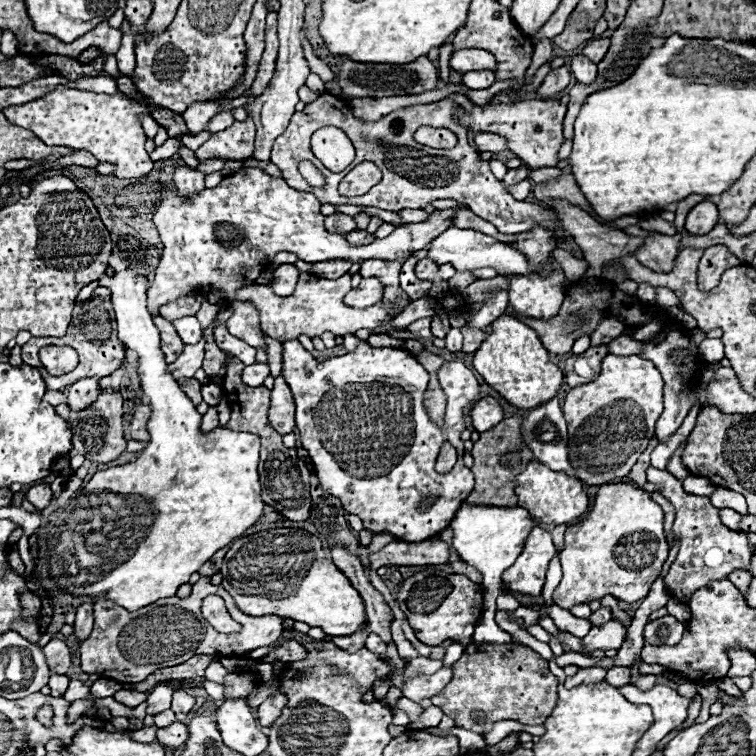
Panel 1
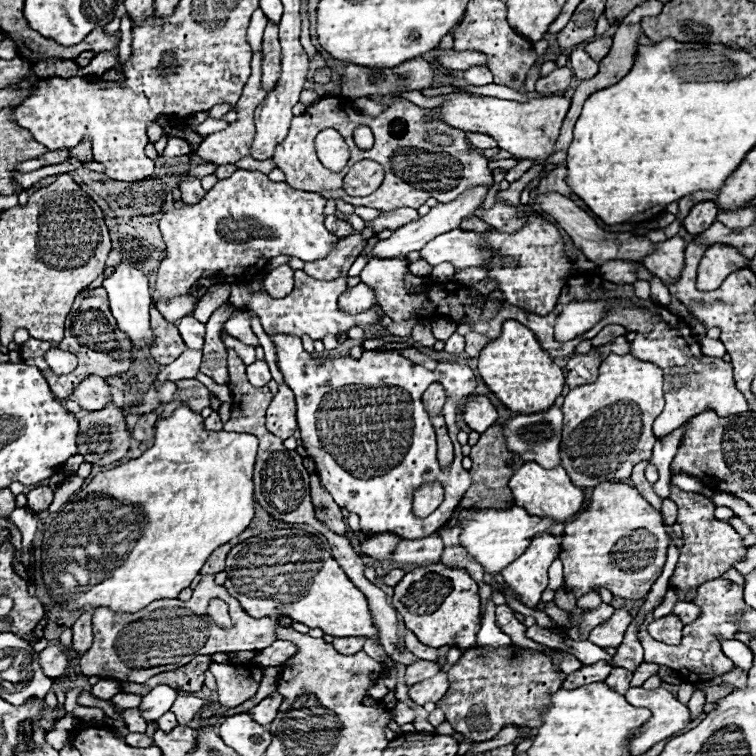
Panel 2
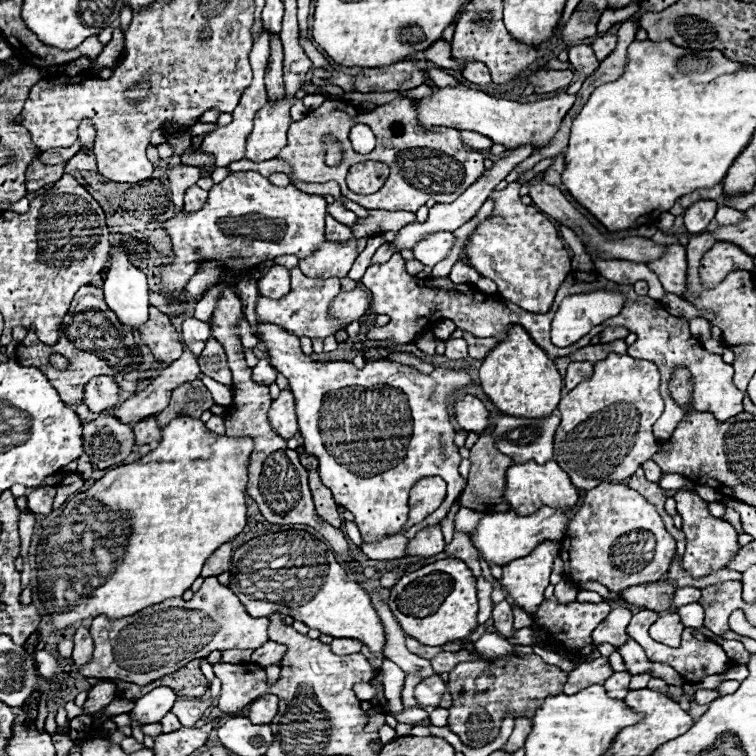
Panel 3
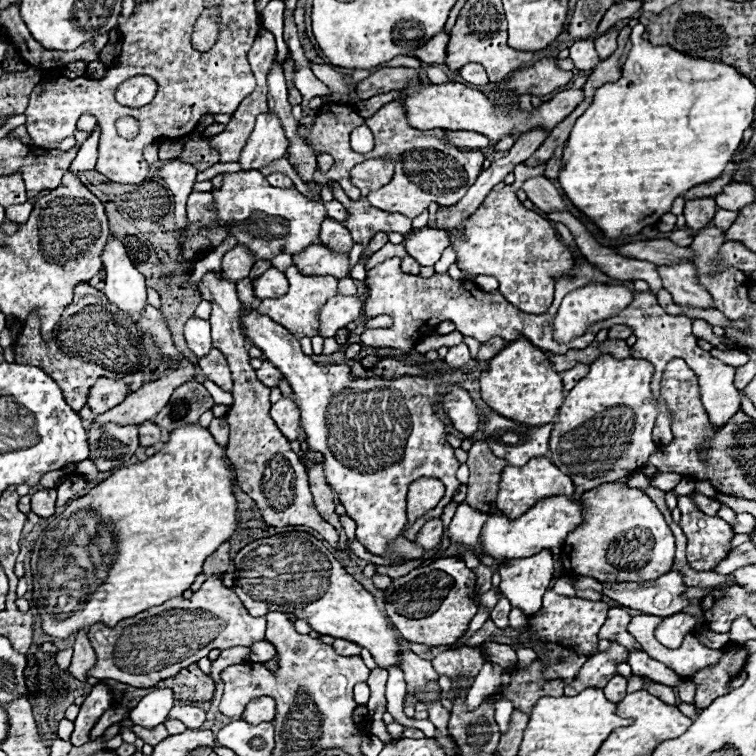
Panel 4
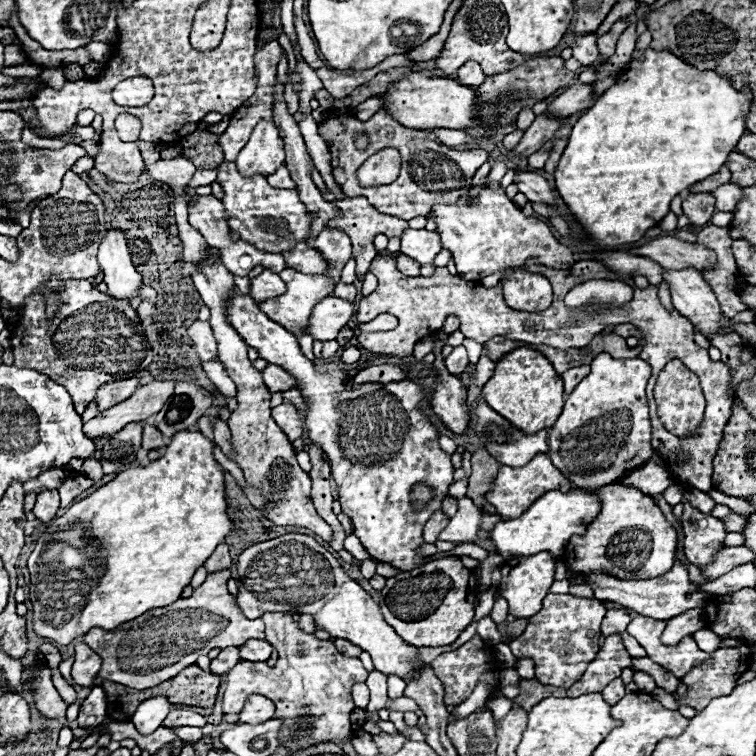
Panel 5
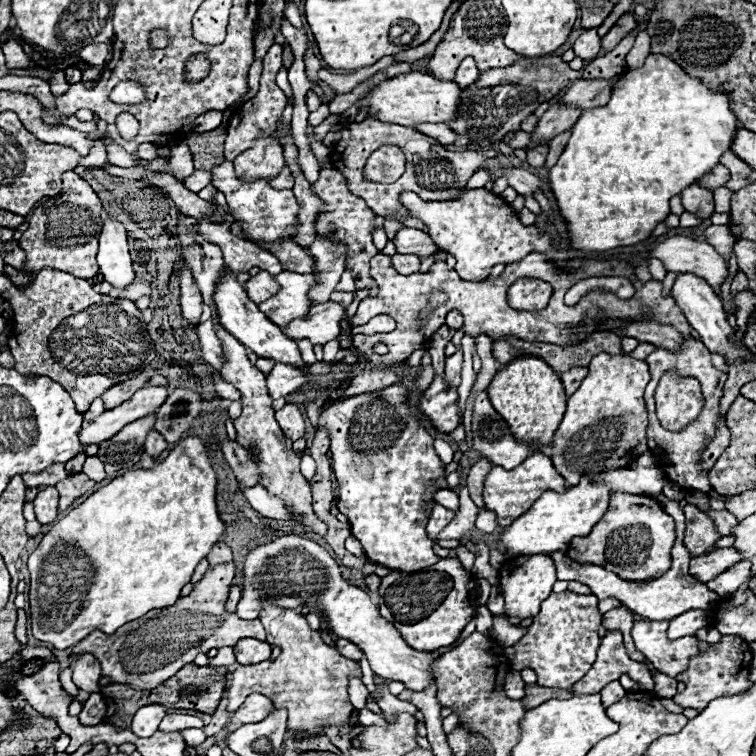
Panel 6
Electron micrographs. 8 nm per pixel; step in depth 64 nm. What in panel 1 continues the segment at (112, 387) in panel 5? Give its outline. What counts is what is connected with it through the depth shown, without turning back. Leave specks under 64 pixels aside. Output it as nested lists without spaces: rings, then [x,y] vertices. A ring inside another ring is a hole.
[[[82,378],[68,388],[68,404],[72,410],[90,408],[102,394],[98,378]]]

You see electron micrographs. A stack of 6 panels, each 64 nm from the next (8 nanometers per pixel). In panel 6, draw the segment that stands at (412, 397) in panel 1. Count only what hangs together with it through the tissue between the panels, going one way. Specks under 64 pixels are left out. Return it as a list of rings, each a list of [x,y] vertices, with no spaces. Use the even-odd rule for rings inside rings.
[[[228,268],[222,272],[222,278],[218,280],[218,286],[214,292],[214,302],[216,302],[216,312],[218,312],[218,320],[220,320],[222,328],[228,330],[230,334],[234,334],[234,338],[238,338],[238,342],[242,342],[248,350],[252,350],[260,358],[272,358],[276,362],[304,366],[296,342],[292,338],[284,336],[282,330],[274,322],[270,322],[266,318],[266,314],[262,314],[258,310],[258,306],[246,296],[244,286],[238,284],[234,272]],[[392,384],[378,392],[338,400],[330,408],[320,410],[320,428],[330,430],[332,468],[340,484],[340,500],[336,506],[348,518],[352,536],[360,540],[366,558],[390,570],[414,572],[428,568],[430,564],[440,560],[432,550],[434,542],[426,536],[424,504],[430,502],[434,492],[438,490],[430,488],[428,484],[444,476],[444,464],[432,448],[434,438],[426,428],[420,428],[418,420],[408,410],[406,394],[406,386]]]

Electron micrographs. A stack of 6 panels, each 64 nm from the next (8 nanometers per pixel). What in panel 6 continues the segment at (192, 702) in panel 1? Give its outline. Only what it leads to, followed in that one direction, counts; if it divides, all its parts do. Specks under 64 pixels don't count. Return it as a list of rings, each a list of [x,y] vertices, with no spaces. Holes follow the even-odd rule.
[[[174,712],[174,714],[166,714],[166,718],[160,722],[158,730],[168,734],[168,732],[182,732],[182,730],[188,730],[188,728],[204,728],[204,722],[196,716]]]

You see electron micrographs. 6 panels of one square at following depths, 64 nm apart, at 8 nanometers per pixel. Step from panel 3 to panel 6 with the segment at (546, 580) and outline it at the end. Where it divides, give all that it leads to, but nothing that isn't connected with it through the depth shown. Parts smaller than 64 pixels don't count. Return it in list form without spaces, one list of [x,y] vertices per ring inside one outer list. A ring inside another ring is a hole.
[[[546,554],[534,556],[514,556],[506,560],[500,568],[500,590],[506,602],[506,616],[532,618],[540,612],[540,604],[552,594],[552,584],[556,582],[554,564]]]

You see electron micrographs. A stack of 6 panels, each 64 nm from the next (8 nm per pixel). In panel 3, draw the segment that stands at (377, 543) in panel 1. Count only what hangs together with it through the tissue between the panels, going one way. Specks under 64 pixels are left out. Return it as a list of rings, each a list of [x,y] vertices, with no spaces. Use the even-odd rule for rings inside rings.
[[[398,534],[398,536],[388,536],[384,538],[384,542],[372,546],[362,544],[362,552],[372,560],[394,560],[406,556],[406,546],[408,546],[408,538]]]

